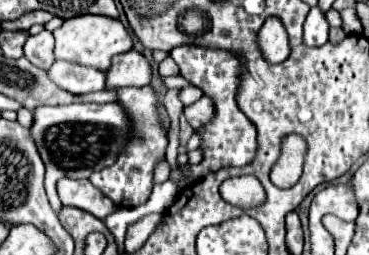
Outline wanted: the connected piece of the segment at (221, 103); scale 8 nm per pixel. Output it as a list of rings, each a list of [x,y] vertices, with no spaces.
[[[181,45],[171,51],[171,57],[181,69],[181,75],[197,85],[205,95],[215,101],[215,117],[213,121],[199,129],[203,141],[203,161],[199,165],[183,165],[179,167],[183,179],[195,183],[209,173],[215,173],[223,167],[245,167],[257,155],[257,133],[251,121],[245,119],[241,109],[237,107],[237,89],[241,81],[241,57],[233,51],[225,49],[205,49],[197,45]]]

